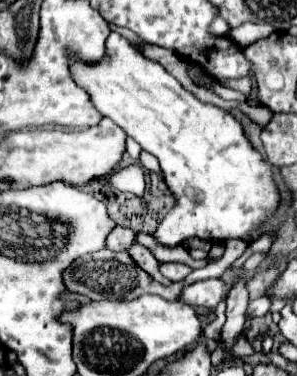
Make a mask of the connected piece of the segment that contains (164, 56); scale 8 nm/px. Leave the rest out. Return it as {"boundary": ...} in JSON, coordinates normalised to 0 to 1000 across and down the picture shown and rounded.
{"boundary":[[[488,117],[488,128],[475,138],[481,138],[481,149],[529,160],[562,191],[576,191],[609,218],[609,229],[623,229],[623,239],[643,239],[657,229],[650,213],[630,197],[623,154],[603,154],[603,144],[582,144],[582,133],[556,133],[556,128],[535,128],[535,122]]]}

